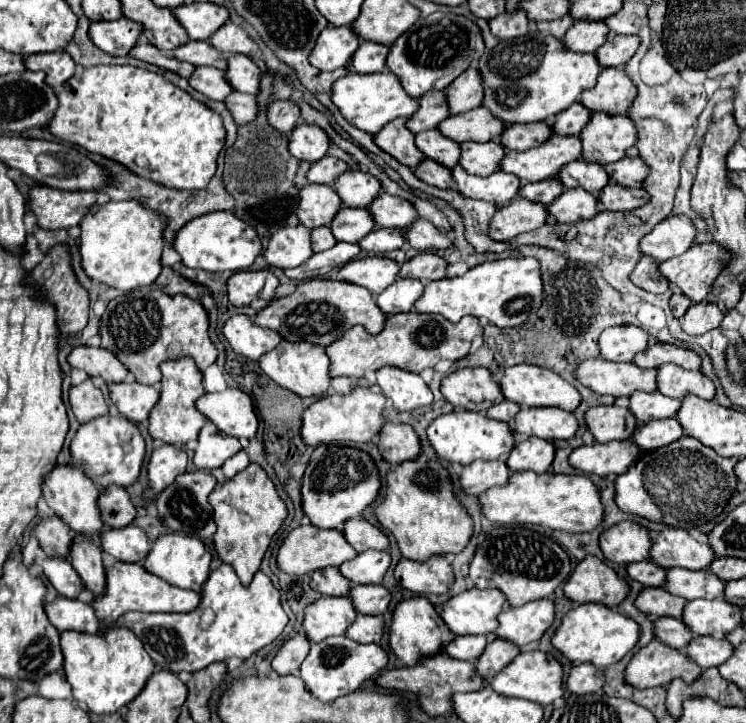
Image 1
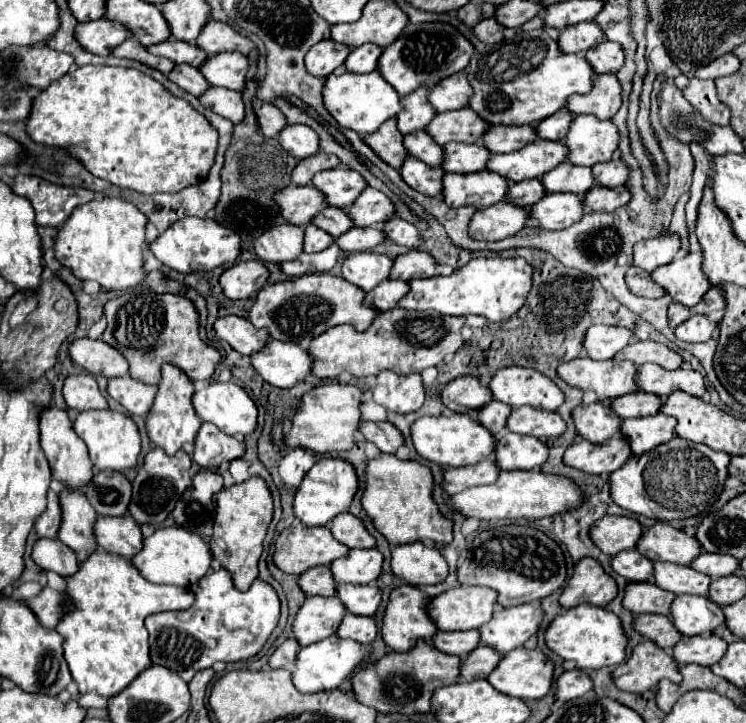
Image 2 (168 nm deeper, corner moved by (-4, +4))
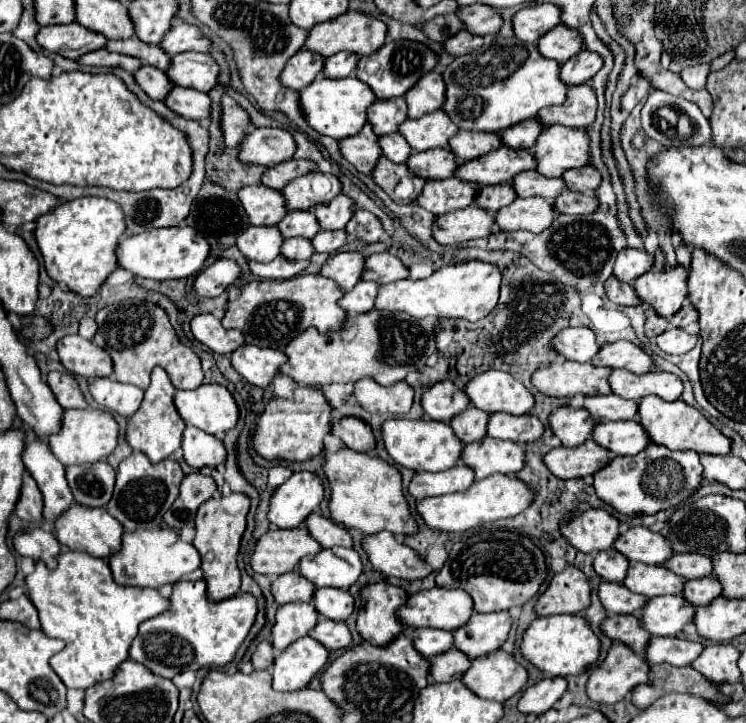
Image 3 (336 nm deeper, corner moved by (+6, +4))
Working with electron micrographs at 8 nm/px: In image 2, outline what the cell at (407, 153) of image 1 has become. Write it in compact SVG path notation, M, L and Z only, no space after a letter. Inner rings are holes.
M388 119L386 123L382 123L382 127L376 133L364 135L362 141L390 167L394 167L394 169L402 167L406 149L402 147L402 133L398 131L394 119Z

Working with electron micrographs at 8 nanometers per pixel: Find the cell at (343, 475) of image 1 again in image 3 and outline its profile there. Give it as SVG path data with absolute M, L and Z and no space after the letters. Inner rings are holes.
M294 473L274 491L270 499L270 523L280 529L294 529L304 525L308 515L320 507L324 493L324 481L316 473Z

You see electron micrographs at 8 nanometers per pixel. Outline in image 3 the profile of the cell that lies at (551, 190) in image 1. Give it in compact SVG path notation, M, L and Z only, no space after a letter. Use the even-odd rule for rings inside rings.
M508 183L506 185L488 185L488 187L480 187L480 195L476 197L476 203L494 215L496 211L500 211L500 207L506 207L516 197L518 197L516 191L512 191L512 185L508 185Z

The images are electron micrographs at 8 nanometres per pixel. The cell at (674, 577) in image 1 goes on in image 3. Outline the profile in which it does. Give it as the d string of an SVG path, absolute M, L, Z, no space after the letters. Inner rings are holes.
M632 563L624 579L624 585L630 591L646 597L682 595L684 583L686 581L680 575L668 571L664 565L644 565L644 563Z

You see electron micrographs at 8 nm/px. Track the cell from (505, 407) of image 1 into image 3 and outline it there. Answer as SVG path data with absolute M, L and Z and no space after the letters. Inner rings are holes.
M468 407L466 411L458 413L450 425L456 431L456 435L462 439L462 443L472 443L480 441L486 437L486 425L488 425L490 415L486 411L476 411L476 407Z

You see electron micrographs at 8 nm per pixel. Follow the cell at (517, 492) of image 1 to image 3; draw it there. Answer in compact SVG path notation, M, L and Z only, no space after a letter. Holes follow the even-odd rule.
M490 475L482 481L474 481L466 491L422 499L418 503L418 513L422 515L426 525L430 525L436 531L460 533L484 523L516 517L530 505L532 505L532 489L526 483L520 483L520 479L508 475Z

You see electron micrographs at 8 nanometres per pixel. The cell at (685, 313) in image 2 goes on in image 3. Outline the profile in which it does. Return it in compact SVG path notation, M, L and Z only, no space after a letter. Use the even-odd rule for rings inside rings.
M650 313L646 317L646 325L644 327L646 327L646 335L648 337L656 337L656 335L660 335L668 327L668 321L664 317L656 315L656 313Z

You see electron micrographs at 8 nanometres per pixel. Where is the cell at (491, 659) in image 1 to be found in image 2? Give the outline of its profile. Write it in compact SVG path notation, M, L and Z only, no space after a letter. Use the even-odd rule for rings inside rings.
M478 645L474 651L468 653L468 657L462 659L460 663L460 677L464 681L474 681L474 679L486 679L486 675L498 665L502 655L494 651L492 647L482 647Z

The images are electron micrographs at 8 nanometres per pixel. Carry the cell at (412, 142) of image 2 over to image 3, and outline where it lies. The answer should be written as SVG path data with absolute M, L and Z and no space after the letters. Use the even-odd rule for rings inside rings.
M400 133L380 137L380 147L382 153L394 163L404 163L412 153L412 147L408 147L408 141Z

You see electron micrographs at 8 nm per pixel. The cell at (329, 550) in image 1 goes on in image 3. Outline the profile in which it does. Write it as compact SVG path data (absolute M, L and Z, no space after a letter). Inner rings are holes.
M272 527L256 543L256 551L252 555L252 569L274 579L278 575L294 571L296 563L300 563L304 555L316 555L316 551L322 551L320 543L316 543L312 535L308 535L306 527Z

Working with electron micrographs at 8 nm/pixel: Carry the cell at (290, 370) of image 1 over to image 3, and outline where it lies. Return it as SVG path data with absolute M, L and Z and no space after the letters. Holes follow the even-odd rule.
M242 345L232 353L232 367L252 385L268 389L270 381L278 375L280 365L288 361L286 353L278 349L264 349L256 345Z

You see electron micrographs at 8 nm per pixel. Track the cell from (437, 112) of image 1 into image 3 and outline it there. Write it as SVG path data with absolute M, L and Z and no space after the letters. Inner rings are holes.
M404 97L376 101L372 107L368 107L368 123L374 125L376 135L388 135L396 133L400 123L408 119L408 105Z

